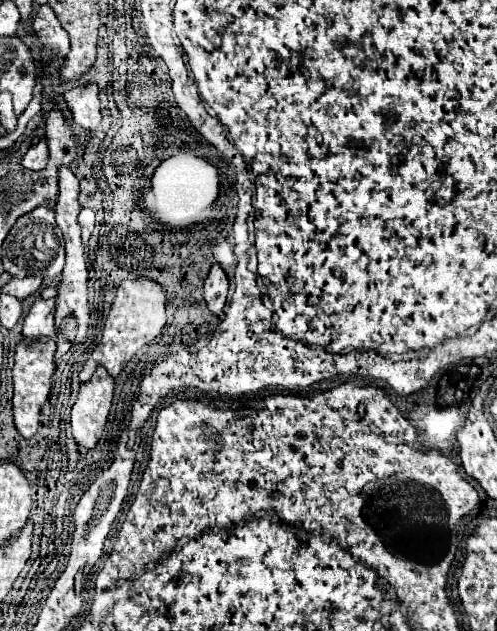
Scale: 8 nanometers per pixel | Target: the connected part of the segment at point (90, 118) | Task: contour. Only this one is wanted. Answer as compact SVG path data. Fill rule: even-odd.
M95 81L73 87L63 93L63 99L73 115L73 123L77 123L85 131L93 131L101 125L101 107L99 107L99 89Z

